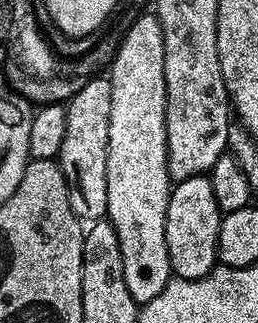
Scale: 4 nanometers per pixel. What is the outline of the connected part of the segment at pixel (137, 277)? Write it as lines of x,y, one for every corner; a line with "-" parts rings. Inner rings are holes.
138,16
130,24
114,61
108,64
112,86
112,118
108,122
108,206
105,219
120,238
120,254
124,258
124,283
139,306
152,302
172,279
168,262
168,242
164,242
164,214
168,214
168,198
172,181
166,149
166,87
164,86
164,34
157,16

